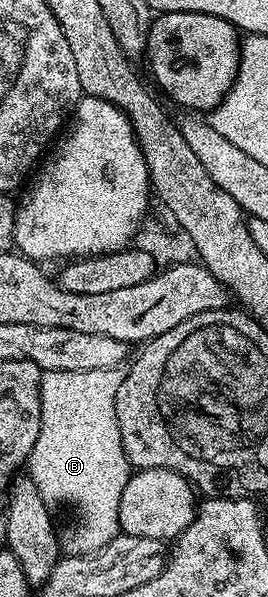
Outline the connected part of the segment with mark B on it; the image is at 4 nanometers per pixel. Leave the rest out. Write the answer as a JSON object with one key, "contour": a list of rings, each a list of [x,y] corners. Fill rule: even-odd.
{"contour":[[[108,367],[90,371],[47,371],[41,377],[41,428],[39,441],[35,441],[35,449],[31,449],[27,460],[27,475],[46,503],[74,503],[77,506],[77,524],[63,535],[64,550],[70,555],[98,551],[121,531],[121,498],[131,474],[115,413],[115,397],[122,374],[121,367]]]}

